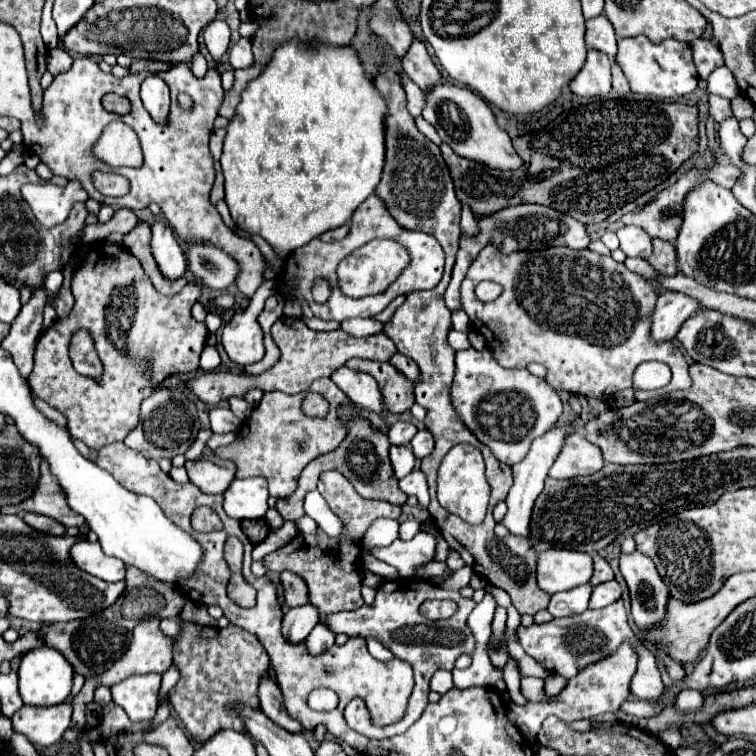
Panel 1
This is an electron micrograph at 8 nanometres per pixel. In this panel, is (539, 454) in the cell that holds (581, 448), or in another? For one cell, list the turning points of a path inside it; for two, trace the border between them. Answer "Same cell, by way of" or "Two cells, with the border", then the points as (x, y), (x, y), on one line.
Two cells, with the border (549, 477), (550, 468), (558, 457), (566, 436), (571, 434), (572, 429)

